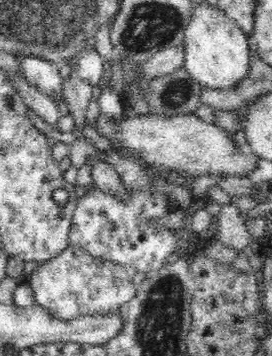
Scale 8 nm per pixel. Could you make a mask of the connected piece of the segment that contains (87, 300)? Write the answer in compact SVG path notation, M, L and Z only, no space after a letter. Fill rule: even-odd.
M69 244L52 260L44 261L28 277L23 278L32 291L35 305L43 307L51 317L68 321L85 315L117 313L120 306L135 298L135 286L128 270L107 260L96 260L89 252Z

